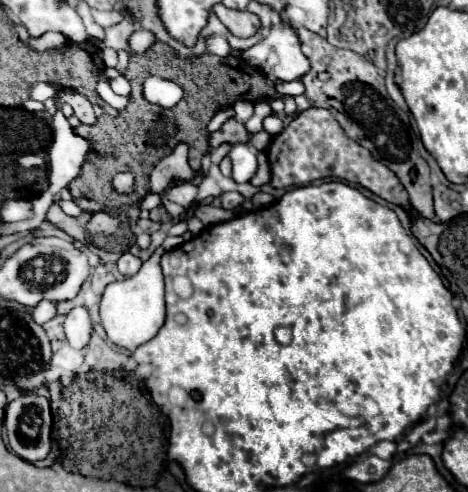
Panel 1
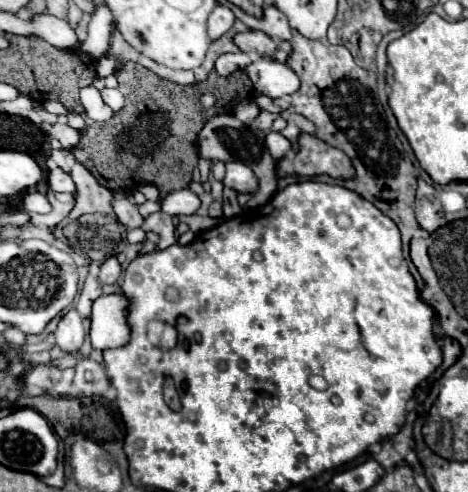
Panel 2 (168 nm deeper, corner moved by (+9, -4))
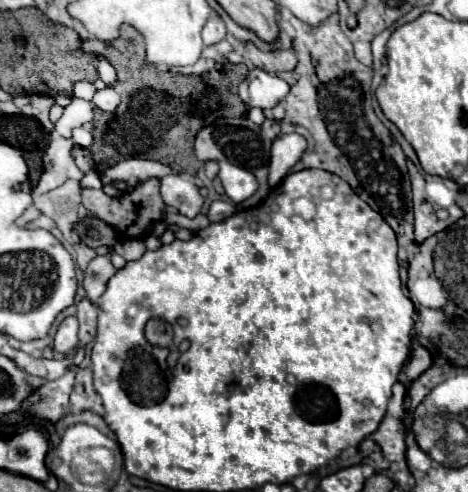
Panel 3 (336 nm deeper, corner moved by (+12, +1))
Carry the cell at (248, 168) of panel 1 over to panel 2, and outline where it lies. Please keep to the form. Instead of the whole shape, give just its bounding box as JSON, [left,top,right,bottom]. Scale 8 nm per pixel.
[223,161,259,195]

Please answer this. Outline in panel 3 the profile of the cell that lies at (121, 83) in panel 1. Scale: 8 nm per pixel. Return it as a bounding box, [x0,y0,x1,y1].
[94,86,120,112]

